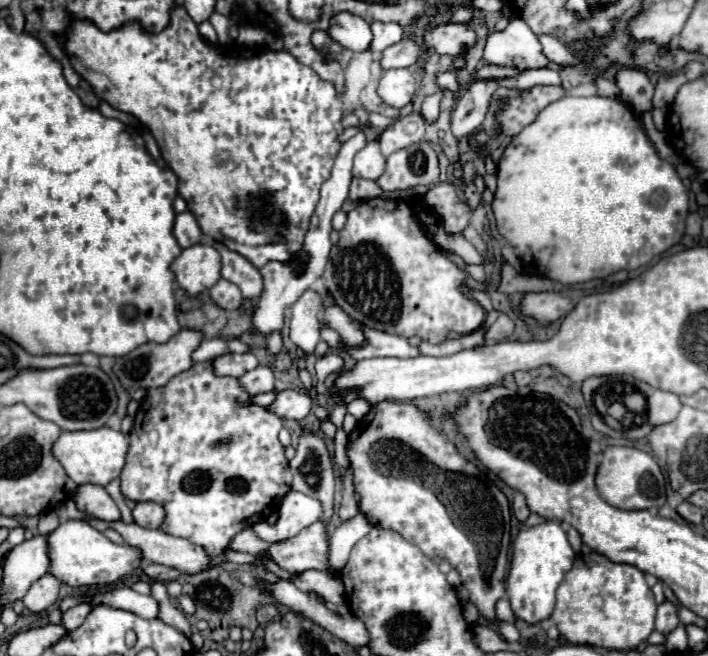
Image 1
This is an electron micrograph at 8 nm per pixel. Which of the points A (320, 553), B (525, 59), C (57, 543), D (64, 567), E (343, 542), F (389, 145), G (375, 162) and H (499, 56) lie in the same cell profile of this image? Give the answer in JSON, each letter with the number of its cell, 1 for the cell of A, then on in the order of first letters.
{"A":1,"B":2,"C":3,"D":3,"E":4,"F":5,"G":6,"H":2}

